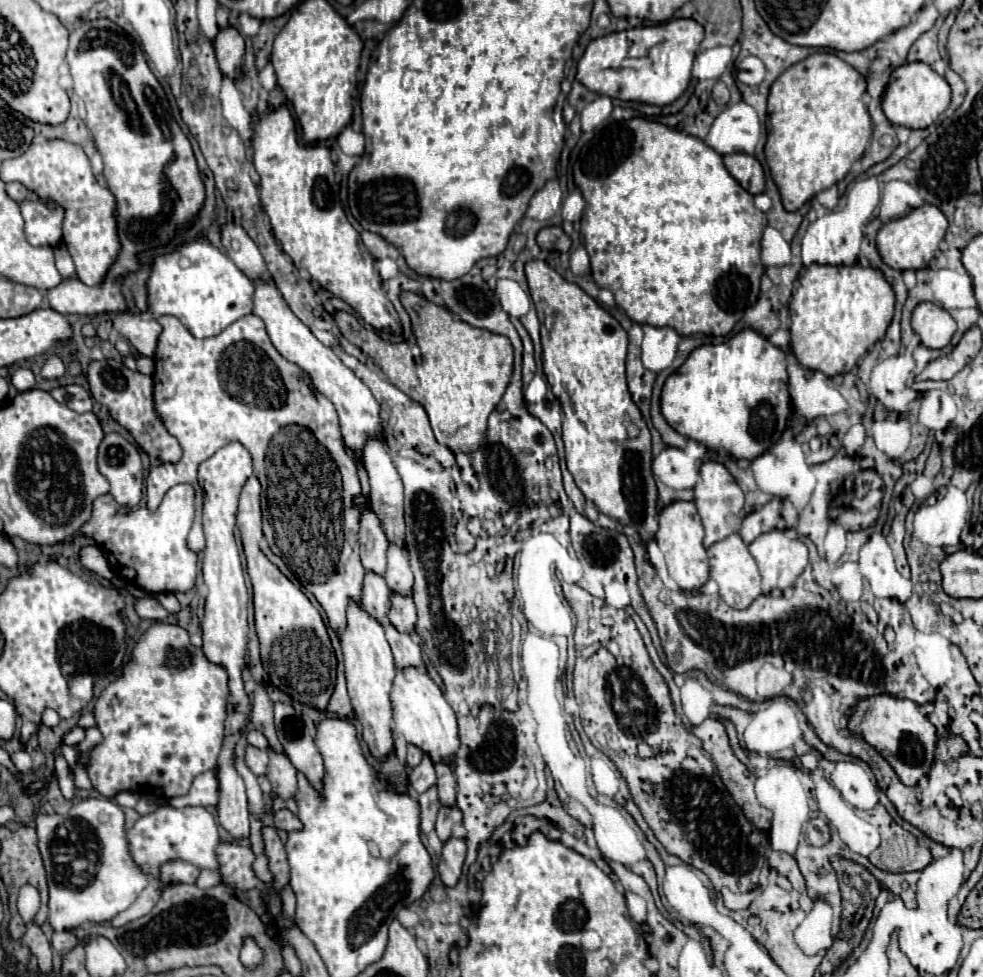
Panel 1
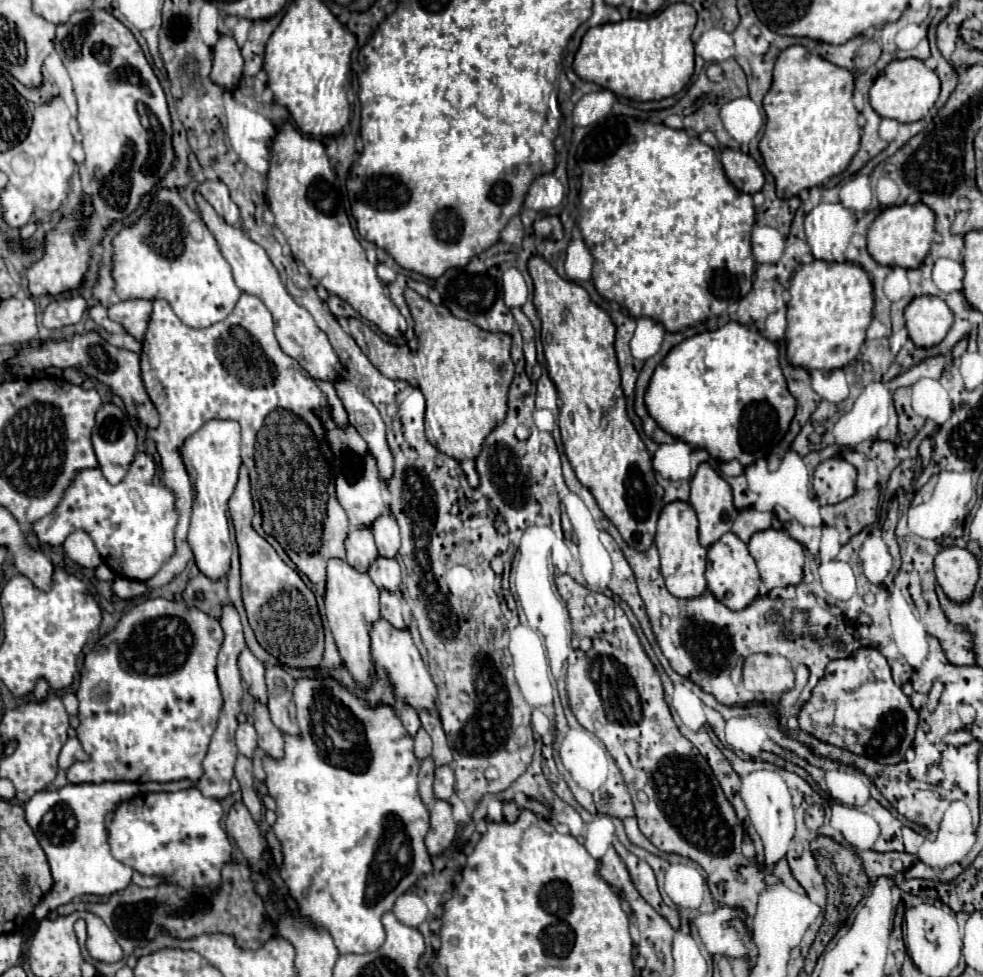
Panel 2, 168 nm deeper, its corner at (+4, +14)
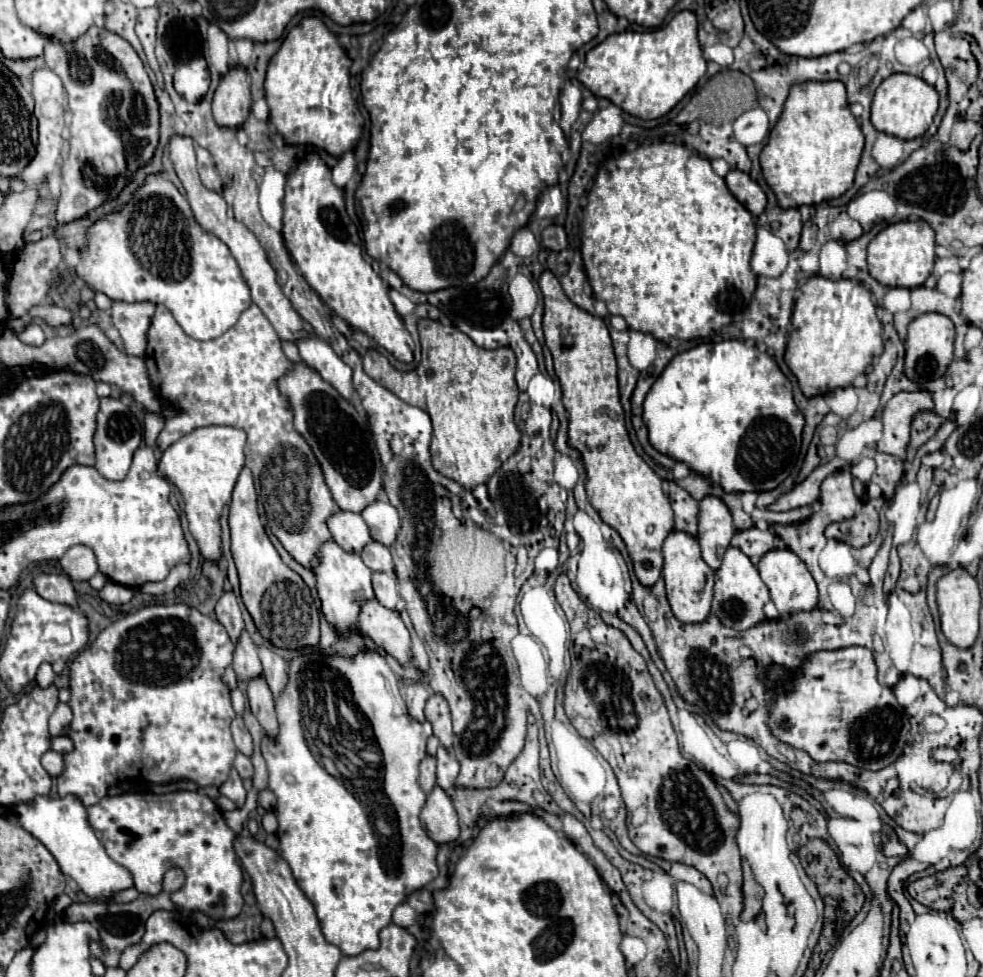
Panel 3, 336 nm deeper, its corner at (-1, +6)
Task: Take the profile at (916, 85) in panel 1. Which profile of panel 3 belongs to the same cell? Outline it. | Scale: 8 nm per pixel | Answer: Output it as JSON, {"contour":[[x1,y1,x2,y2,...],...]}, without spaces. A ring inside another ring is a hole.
{"contour":[[891,74,875,90,875,98,871,102,871,122,879,132,893,134,901,140,911,140,921,136,931,126,937,108,939,108,939,94,923,78,913,74]]}

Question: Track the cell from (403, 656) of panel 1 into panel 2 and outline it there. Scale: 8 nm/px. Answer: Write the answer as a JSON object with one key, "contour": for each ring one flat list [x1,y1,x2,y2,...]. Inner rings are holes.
{"contour":[[380,588,380,614,392,622,396,628,406,628,400,612,400,592,390,592]]}

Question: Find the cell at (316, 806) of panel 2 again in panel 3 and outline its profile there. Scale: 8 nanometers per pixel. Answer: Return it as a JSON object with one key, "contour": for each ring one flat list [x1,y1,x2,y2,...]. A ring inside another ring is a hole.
{"contour":[[365,650,359,652,355,658,341,658,341,656,325,656,321,652,301,652,301,656,297,656,295,660,291,660,289,664,291,674,289,674,289,682,287,688,283,692,283,696,277,700,277,720,279,720,279,736,275,742,271,742,271,738,263,736,263,758,267,760,267,768,269,768,269,790,277,796,277,806,275,806,275,814,279,820,279,848,277,852,281,854,281,858,287,860,287,864,291,866,293,878,297,882,297,886,305,892,305,896,311,900,317,918,321,922,321,930,325,934,325,938,339,946,341,952,345,956,357,956,365,950,377,950,379,946,379,932,391,924,391,914,395,910,397,904,405,902,405,898,415,892,421,890,425,884,429,884,433,878,437,878,439,868,437,868,437,844,427,836,427,832,421,826,419,814,425,806,425,792,419,786,419,764,421,758,425,758,425,744,427,738,431,736,431,724,429,722,415,722,405,706,405,700,401,696,401,686,397,676,391,672,391,668,387,666,385,658,379,652,373,650]]}

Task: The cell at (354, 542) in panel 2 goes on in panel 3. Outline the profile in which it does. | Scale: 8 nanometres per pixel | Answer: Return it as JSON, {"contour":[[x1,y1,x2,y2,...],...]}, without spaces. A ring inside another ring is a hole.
{"contour":[[337,510,327,524,333,534,333,540,347,552,361,554,361,550,371,542,369,528,365,526,365,520,361,518,361,514]]}

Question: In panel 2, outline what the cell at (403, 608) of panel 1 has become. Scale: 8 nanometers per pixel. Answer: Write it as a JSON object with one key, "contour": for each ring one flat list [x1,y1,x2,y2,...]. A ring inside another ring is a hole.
{"contour":[[378,556,370,566,368,566,370,578,376,582,376,586,386,588,386,590,402,590,402,580,400,580,400,566,394,558,382,558]]}

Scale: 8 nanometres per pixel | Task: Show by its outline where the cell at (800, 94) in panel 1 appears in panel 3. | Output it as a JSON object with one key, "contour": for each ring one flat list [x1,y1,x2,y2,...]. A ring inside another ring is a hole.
{"contour":[[841,80,793,84,783,112,761,150,761,168,781,208,819,204,841,196,853,186,865,146,857,118,849,110,847,88]]}

